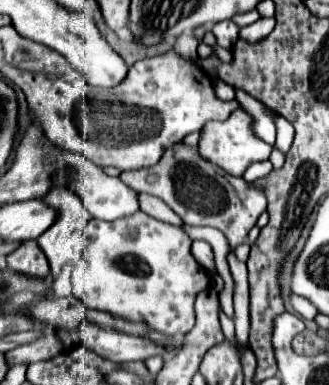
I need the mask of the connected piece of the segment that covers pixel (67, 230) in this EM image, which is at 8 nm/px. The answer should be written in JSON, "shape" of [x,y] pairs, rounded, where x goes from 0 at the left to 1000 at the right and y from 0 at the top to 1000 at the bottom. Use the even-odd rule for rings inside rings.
{"shape":[[[179,436],[179,442],[167,442],[167,447],[155,452],[155,473],[161,473],[161,478],[155,478],[155,494],[125,514],[125,525],[137,525],[143,535],[155,535],[155,540],[173,551],[167,582],[112,618],[112,634],[125,639],[125,649],[131,649],[131,655],[143,660],[143,670],[149,670],[155,717],[161,717],[161,722],[173,722],[179,701],[191,696],[191,686],[204,686],[204,681],[216,675],[234,623],[252,618],[258,587],[264,587],[271,571],[283,566],[283,561],[252,540],[246,514],[234,514],[234,509],[222,504],[222,488],[216,488],[222,452],[228,452],[222,436]]]}

